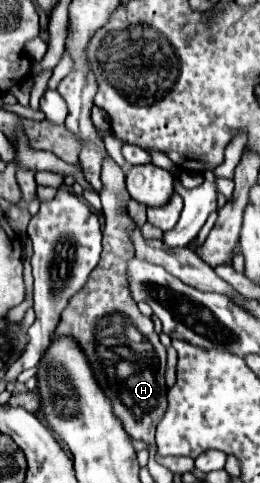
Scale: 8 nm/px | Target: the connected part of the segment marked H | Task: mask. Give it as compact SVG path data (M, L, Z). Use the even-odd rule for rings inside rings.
M106 160L102 180L102 212L106 216L102 256L98 266L92 270L88 284L76 296L72 296L68 308L62 312L54 336L72 336L78 342L92 366L96 382L104 388L104 394L112 404L112 412L116 414L116 418L120 418L128 436L132 436L134 440L142 440L148 444L148 448L152 448L156 424L166 412L166 348L154 332L152 318L144 316L132 300L128 284L126 268L128 262L134 258L134 248L126 234L126 230L132 228L132 220L128 220L124 212L124 200L130 198L124 186L124 172L112 160ZM116 318L120 320L118 324L124 326L120 332L114 334L112 324L116 324ZM134 330L140 334L138 338L130 334Z

